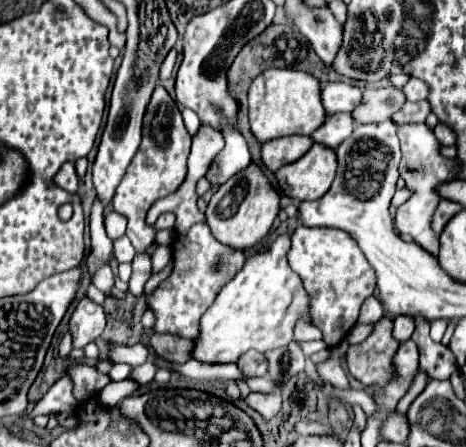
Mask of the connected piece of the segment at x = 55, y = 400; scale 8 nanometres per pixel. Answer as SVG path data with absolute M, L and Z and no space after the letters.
M69 376L57 380L49 392L37 402L37 406L33 408L33 411L30 414L26 414L20 418L20 421L25 421L27 419L32 419L38 415L49 415L53 412L73 412L77 410L77 400L73 398L71 394L73 390L73 382Z

